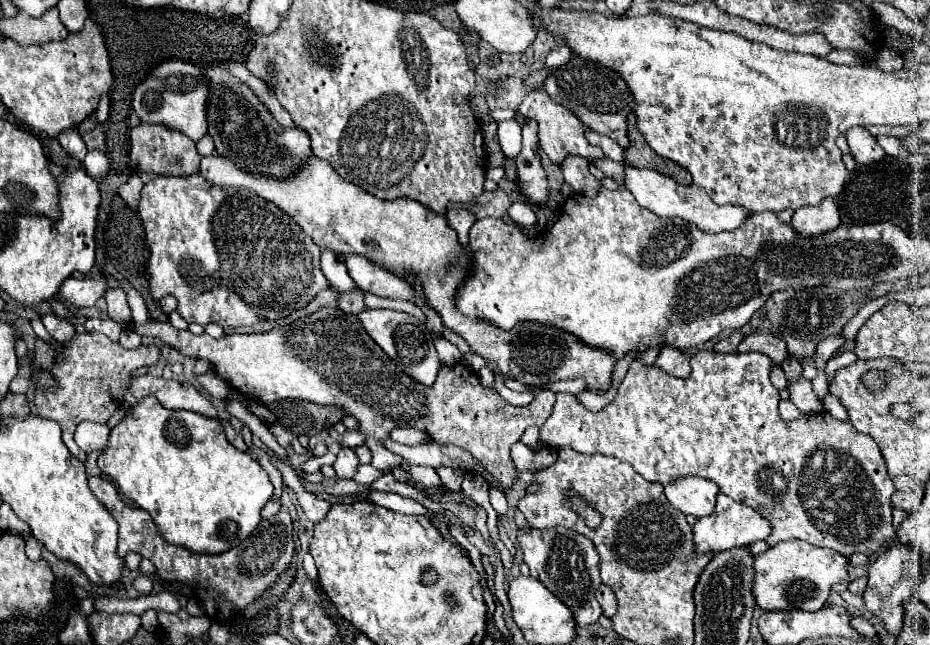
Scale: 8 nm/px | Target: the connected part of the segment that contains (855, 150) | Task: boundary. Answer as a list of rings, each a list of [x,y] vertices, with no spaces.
[[[852,128],[852,130],[848,130],[846,138],[852,144],[852,156],[858,164],[868,166],[868,164],[884,160],[886,154],[884,154],[882,146],[866,128]]]

